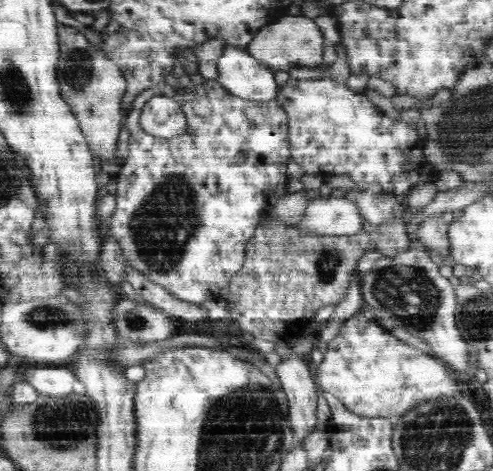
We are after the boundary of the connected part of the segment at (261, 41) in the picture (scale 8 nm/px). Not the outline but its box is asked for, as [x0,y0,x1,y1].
[247,11,324,72]

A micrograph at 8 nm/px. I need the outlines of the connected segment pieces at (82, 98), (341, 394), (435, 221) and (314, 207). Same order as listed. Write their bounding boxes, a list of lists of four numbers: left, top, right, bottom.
[[56,23,127,162],[314,313,464,418],[412,216,450,263],[296,196,365,236]]

